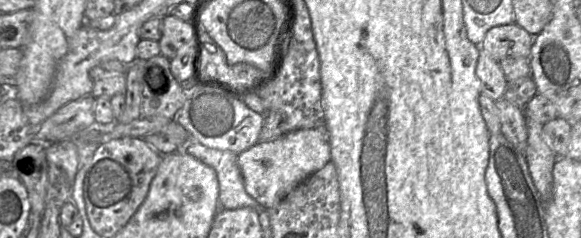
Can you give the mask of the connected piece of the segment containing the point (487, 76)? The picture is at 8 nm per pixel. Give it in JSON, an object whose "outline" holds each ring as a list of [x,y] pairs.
{"outline":[[[480,49],[479,52],[476,76],[480,81],[481,93],[494,100],[504,97],[508,80],[499,62],[483,49]]]}

